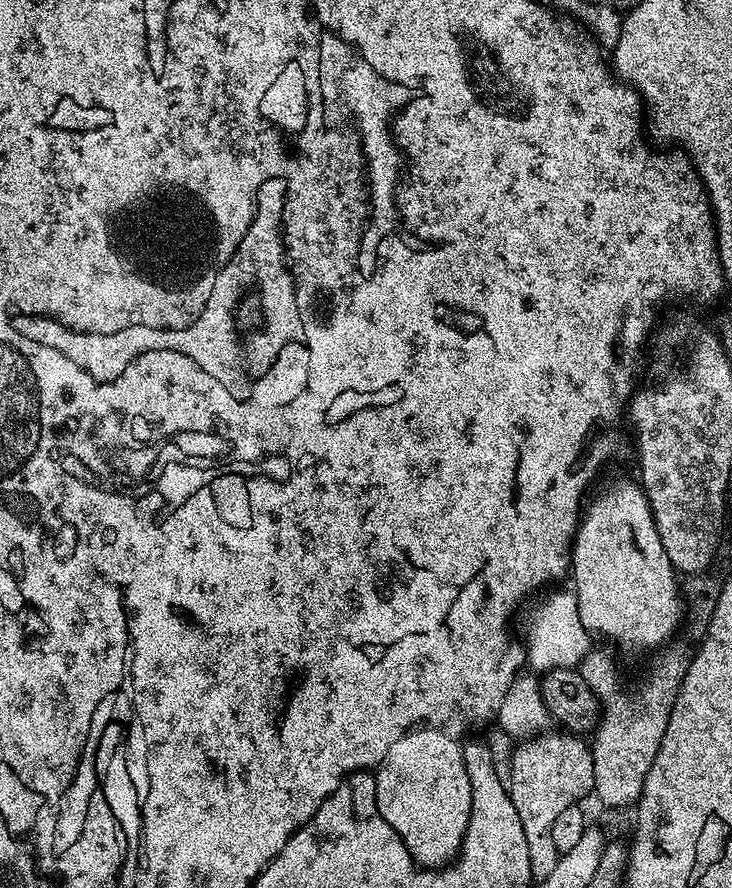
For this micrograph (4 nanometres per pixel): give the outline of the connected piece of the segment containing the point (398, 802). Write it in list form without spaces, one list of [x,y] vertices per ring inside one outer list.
[[[417,726],[411,732],[402,734],[390,750],[382,758],[375,769],[376,805],[390,822],[390,826],[402,838],[402,842],[410,850],[412,859],[425,870],[440,870],[455,861],[464,835],[470,822],[472,809],[472,791],[470,790],[470,774],[465,749],[452,736],[447,736],[445,729],[440,726]]]

